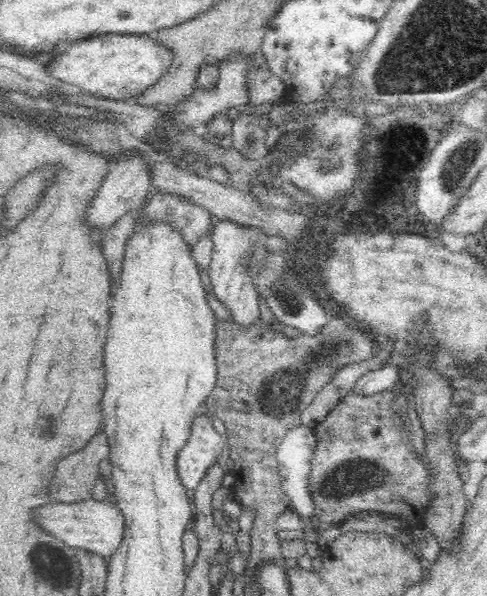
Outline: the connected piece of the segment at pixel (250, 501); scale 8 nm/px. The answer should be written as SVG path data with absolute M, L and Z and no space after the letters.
M344 314L332 316L332 320L322 328L322 332L314 336L300 334L296 338L288 338L277 333L274 338L268 339L261 335L261 325L253 328L240 328L238 324L220 319L216 316L215 326L215 361L217 364L216 388L206 398L205 402L209 414L222 421L227 432L227 443L230 445L230 458L235 461L233 474L235 482L230 492L239 498L240 506L250 507L256 511L256 521L252 528L252 550L245 566L245 578L252 580L254 570L262 562L278 562L282 560L281 540L276 533L279 532L276 520L278 516L290 509L290 499L282 490L281 478L276 459L278 446L286 433L296 426L302 425L302 414L311 406L318 392L328 384L332 376L344 368L346 364L362 362L375 355L377 341L368 330L360 330L356 320Z

